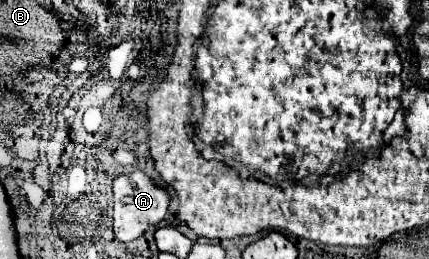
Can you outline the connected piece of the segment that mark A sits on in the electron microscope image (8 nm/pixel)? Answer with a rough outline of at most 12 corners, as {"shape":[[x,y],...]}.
{"shape":[[143,171],[113,181],[113,231],[123,243],[157,227],[169,193]]}

